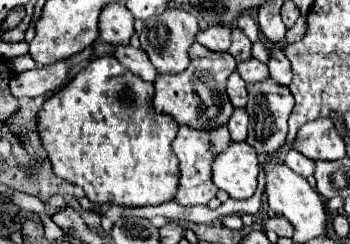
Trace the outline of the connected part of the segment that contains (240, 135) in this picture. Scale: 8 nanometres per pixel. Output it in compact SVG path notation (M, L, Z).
M234 109L230 121L228 121L230 137L232 141L246 141L248 137L248 113L246 109Z

